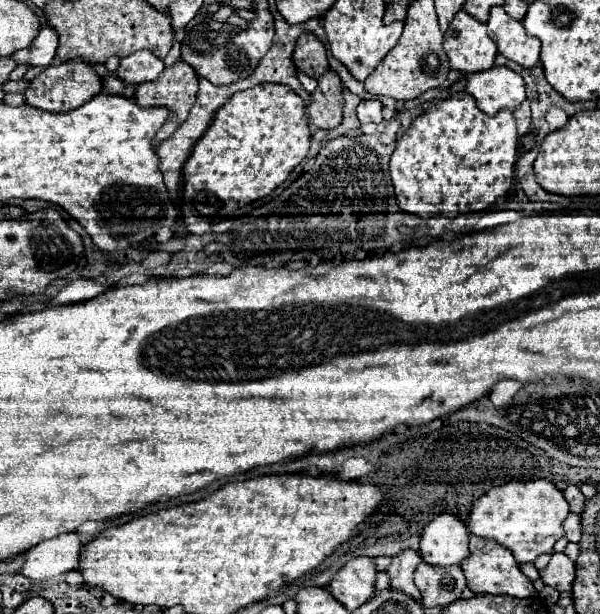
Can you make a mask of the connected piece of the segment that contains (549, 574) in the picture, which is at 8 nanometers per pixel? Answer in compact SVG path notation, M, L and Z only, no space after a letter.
M553 553L549 565L541 571L541 579L545 585L557 591L571 591L571 583L575 579L575 563L565 553Z

